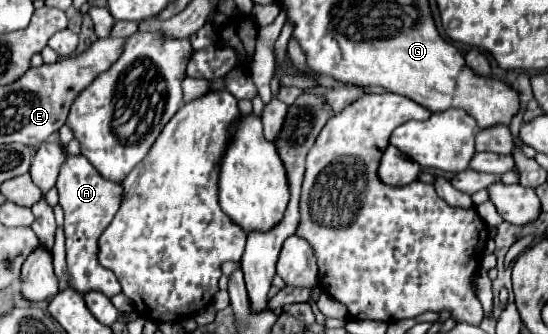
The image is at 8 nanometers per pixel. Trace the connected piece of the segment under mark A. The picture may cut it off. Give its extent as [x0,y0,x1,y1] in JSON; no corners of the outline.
[56,142,122,296]

